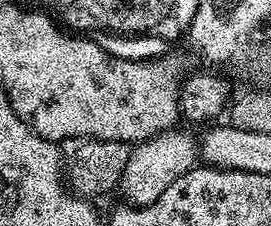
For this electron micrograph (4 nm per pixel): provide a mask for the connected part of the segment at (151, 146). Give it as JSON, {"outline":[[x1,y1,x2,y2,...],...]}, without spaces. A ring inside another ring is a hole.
{"outline":[[181,127,168,129,165,133,155,135,146,141,136,142,130,148,127,168,121,176,119,193,122,193,124,200,131,205,150,205,175,183,187,171,195,168,199,161,199,141,196,136,184,133]]}

